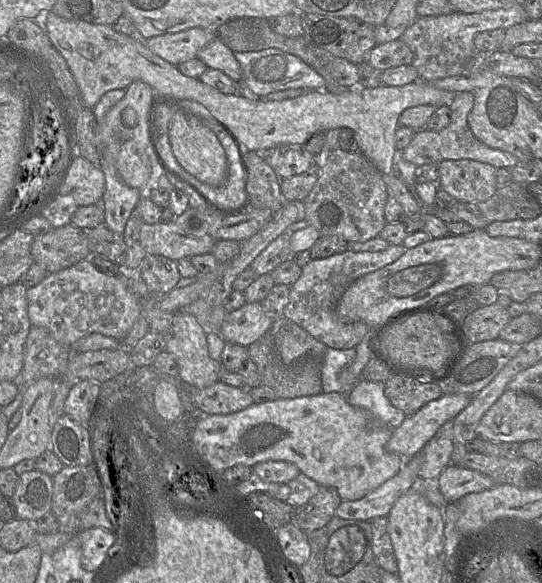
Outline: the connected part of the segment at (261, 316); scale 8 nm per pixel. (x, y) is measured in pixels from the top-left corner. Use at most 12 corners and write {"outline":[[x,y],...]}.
{"outline":[[260,302],[227,313],[226,342],[249,347],[270,331]]}

